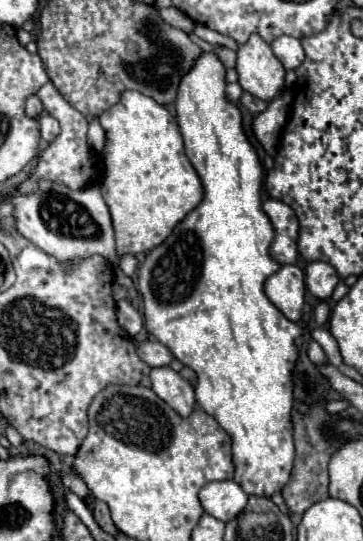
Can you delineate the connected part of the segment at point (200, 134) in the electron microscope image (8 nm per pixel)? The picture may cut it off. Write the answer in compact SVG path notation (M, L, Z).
M202 53L202 57L196 61L194 69L186 73L186 77L182 77L180 89L178 89L178 97L176 97L176 111L178 111L178 125L180 125L180 133L184 137L184 147L186 147L186 155L190 159L190 163L194 165L202 187L204 187L204 199L200 201L200 205L196 209L192 209L172 231L172 235L158 247L154 247L144 263L138 269L138 291L142 295L142 303L144 303L144 325L148 329L148 333L152 333L160 343L164 343L178 361L182 361L186 367L194 369L198 375L198 383L196 383L196 401L198 405L212 415L218 425L232 437L232 455L234 455L234 465L236 465L236 473L234 473L234 481L248 493L248 495L266 495L270 497L276 491L282 491L282 487L290 481L292 477L292 467L294 467L294 439L292 439L292 423L290 423L290 411L292 411L292 369L298 357L298 349L294 345L294 339L298 335L302 335L302 327L290 319L286 319L264 295L264 281L268 279L268 275L276 273L280 269L280 265L270 257L268 249L270 243L274 239L274 229L270 225L270 219L266 217L266 213L262 213L262 197L260 197L260 189L262 189L262 165L258 161L258 155L254 151L254 147L248 143L244 129L242 129L242 117L236 105L232 105L226 99L226 81L224 81L224 65L222 61L214 55L214 53Z

